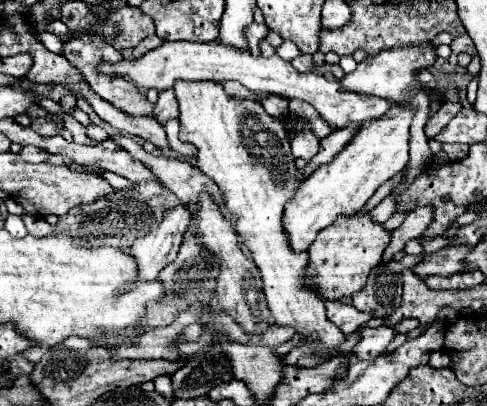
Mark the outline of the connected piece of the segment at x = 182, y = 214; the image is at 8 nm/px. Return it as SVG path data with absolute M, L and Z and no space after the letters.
M176 205L164 211L164 217L156 231L140 237L130 247L130 253L140 265L140 277L156 279L158 273L176 259L182 237L192 221L188 205Z

